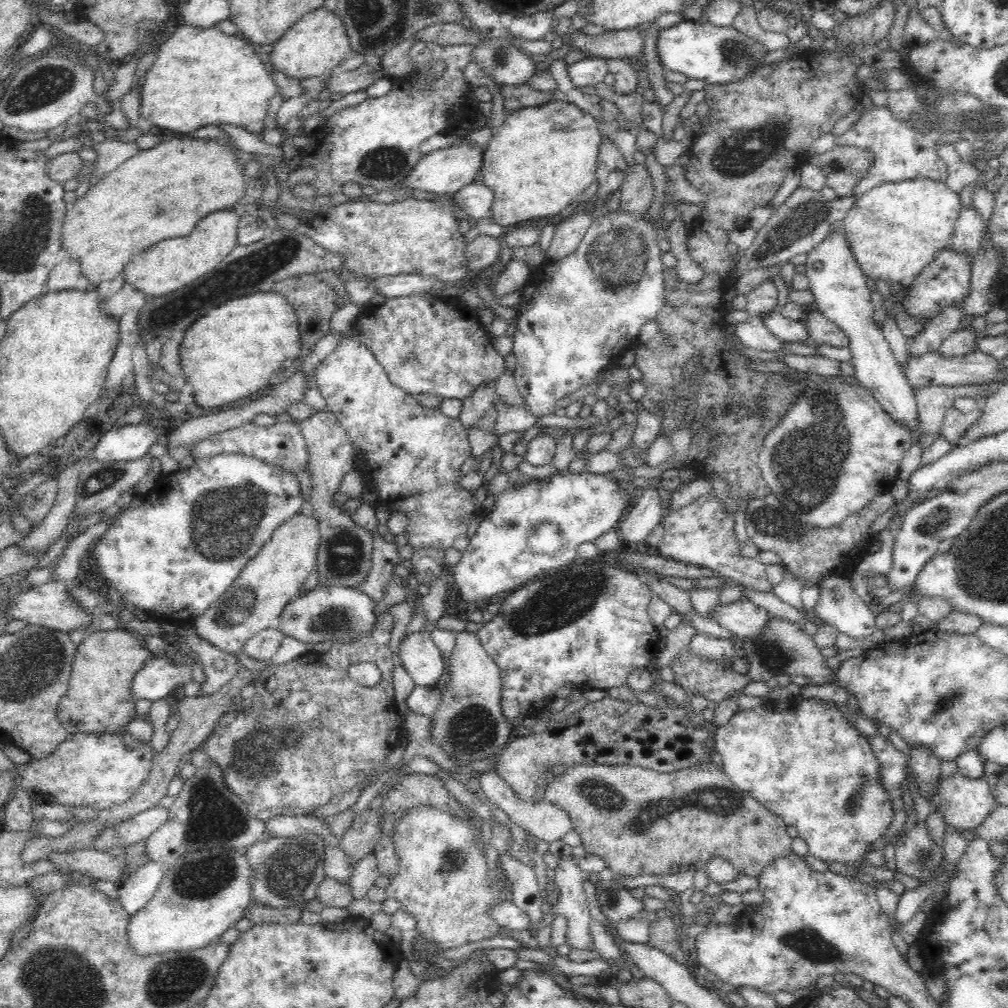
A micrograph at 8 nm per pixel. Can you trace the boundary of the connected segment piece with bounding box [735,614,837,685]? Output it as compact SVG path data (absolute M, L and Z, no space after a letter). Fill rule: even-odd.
M774 614L768 616L766 626L762 628L762 634L756 638L737 638L737 651L744 655L748 662L748 678L751 681L767 681L780 674L808 676L812 685L826 685L835 683L837 671L829 670L826 665L827 653L816 647L812 637L803 631L797 623L788 622L778 618Z

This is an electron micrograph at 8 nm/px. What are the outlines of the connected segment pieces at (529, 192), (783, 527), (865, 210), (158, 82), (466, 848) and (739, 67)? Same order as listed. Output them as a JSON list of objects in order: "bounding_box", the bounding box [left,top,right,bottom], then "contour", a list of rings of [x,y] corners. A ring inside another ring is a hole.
[{"bounding_box":[479,101,601,229],"contour":[[[568,101],[508,111],[484,148],[479,170],[479,182],[493,190],[490,217],[510,229],[522,220],[550,218],[574,204],[596,180],[601,138],[596,119]]]},{"bounding_box":[745,493,896,586],"contour":[[[770,493],[764,498],[747,501],[745,508],[745,530],[748,540],[757,548],[776,552],[781,559],[784,570],[806,581],[805,586],[816,586],[822,580],[834,575],[844,575],[851,578],[852,569],[858,562],[858,554],[863,547],[856,547],[862,540],[862,535],[878,516],[896,505],[895,498],[890,493],[876,495],[858,512],[851,514],[841,525],[829,529],[806,529],[794,519],[792,514],[784,511],[778,499]]]},{"bounding_box":[842,177,962,284],"contour":[[[916,177],[875,186],[857,198],[842,221],[847,241],[863,274],[875,281],[882,278],[886,282],[896,284],[902,282],[904,278],[918,276],[922,269],[932,262],[936,253],[949,245],[962,209],[959,193],[950,190],[945,182]]]},{"bounding_box":[141,23,278,133],"contour":[[[184,23],[159,45],[158,58],[144,76],[141,90],[141,118],[151,125],[173,130],[173,132],[194,132],[208,124],[234,124],[248,132],[258,133],[265,128],[270,99],[278,93],[268,64],[254,50],[254,45],[239,34],[226,34],[216,26],[198,28]]]},{"bounding_box":[385,806,512,950],"contour":[[[420,806],[411,809],[393,828],[393,846],[398,860],[398,870],[385,888],[386,898],[400,903],[400,909],[416,920],[416,936],[431,943],[438,950],[458,948],[500,934],[500,925],[490,917],[490,908],[510,902],[512,886],[507,874],[498,868],[494,879],[488,874],[486,858],[478,843],[478,834],[463,819],[435,807]]]},{"bounding_box":[656,19,767,84],"contour":[[[682,19],[663,28],[656,36],[656,56],[665,71],[680,72],[688,79],[697,78],[710,84],[728,84],[746,78],[753,72],[756,60],[767,52],[754,39],[731,26],[722,28],[692,19]]]}]

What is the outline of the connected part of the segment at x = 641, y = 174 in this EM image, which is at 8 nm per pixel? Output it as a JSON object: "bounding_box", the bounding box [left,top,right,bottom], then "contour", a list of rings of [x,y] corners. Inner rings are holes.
{"bounding_box":[619,164,654,218],"contour":[[[628,164],[624,172],[624,180],[620,184],[619,210],[635,212],[647,218],[645,211],[654,199],[654,187],[648,169],[644,164]]]}

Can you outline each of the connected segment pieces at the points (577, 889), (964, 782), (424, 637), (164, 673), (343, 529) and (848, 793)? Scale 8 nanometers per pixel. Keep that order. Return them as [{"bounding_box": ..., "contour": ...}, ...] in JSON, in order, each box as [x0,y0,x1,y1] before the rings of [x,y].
[{"bounding_box":[552,858,594,950],"contour":[[[560,858],[555,870],[556,904],[552,905],[552,918],[563,917],[567,921],[565,942],[570,950],[594,950],[590,930],[592,913],[583,889],[584,874],[571,858]]]},{"bounding_box":[927,772,997,830],"contour":[[[958,772],[947,778],[937,779],[937,784],[931,794],[933,796],[927,799],[931,809],[937,809],[941,813],[946,826],[953,826],[960,830],[974,829],[986,819],[986,816],[990,816],[997,806],[986,780],[967,778]]]},{"bounding_box":[398,632,444,687],"contour":[[[419,632],[403,634],[398,645],[398,658],[414,684],[432,687],[438,682],[444,663],[440,649],[434,645],[430,633]]]},{"bounding_box":[130,656,192,700],"contour":[[[153,656],[134,674],[130,691],[136,700],[156,700],[172,692],[172,688],[182,686],[192,680],[190,664],[176,665],[168,658]]]},{"bounding_box":[297,410,373,586],"contour":[[[312,410],[310,416],[306,416],[297,426],[308,449],[309,474],[311,476],[310,508],[314,510],[320,531],[320,544],[317,552],[315,569],[319,575],[319,586],[359,586],[368,575],[372,566],[373,542],[369,530],[358,527],[352,521],[350,514],[340,513],[338,507],[332,505],[332,496],[338,492],[338,484],[346,474],[352,471],[354,453],[349,444],[346,432],[330,410]]]},{"bounding_box":[715,694,894,872],"contour":[[[801,694],[796,695],[789,701],[772,701],[765,699],[761,706],[756,708],[736,711],[727,724],[719,726],[715,729],[716,744],[715,749],[722,757],[722,764],[726,776],[736,786],[736,789],[742,790],[744,793],[750,794],[757,802],[760,802],[767,810],[784,820],[788,826],[794,826],[798,829],[799,836],[806,841],[809,847],[809,854],[820,860],[836,860],[846,864],[850,870],[854,872],[860,871],[860,864],[864,864],[864,854],[870,851],[871,843],[880,840],[880,836],[884,836],[887,831],[888,824],[892,822],[894,816],[890,796],[888,792],[881,786],[879,782],[879,769],[881,768],[870,749],[868,741],[864,734],[861,734],[856,727],[848,725],[844,721],[844,715],[840,713],[840,709],[836,705],[828,705],[817,698],[804,698]]]}]

